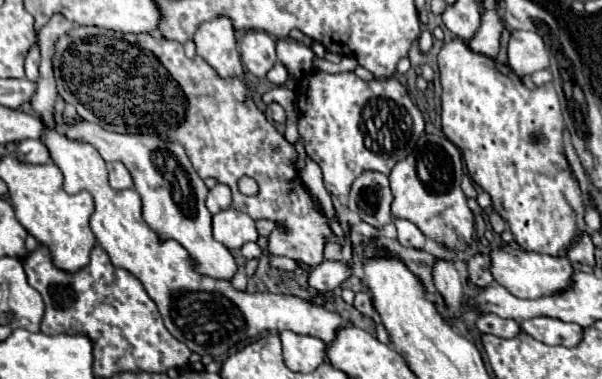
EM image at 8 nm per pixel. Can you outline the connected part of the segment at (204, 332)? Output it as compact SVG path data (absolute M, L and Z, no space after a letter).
M54 16L38 34L38 44L42 50L40 60L40 78L38 90L32 96L32 110L48 124L48 132L42 136L50 150L52 162L64 174L64 190L68 194L86 190L94 198L94 214L90 218L90 228L98 240L98 244L108 252L112 264L116 268L124 268L132 272L146 288L148 296L156 302L168 332L186 344L192 352L212 358L224 358L230 348L236 344L256 338L262 332L282 332L292 330L296 334L308 334L324 340L326 344L334 340L336 330L340 328L340 316L336 312L326 310L324 306L312 306L298 296L288 294L270 294L270 292L240 292L232 286L230 280L214 280L212 276L202 276L190 264L190 254L174 240L158 240L146 224L142 224L142 198L136 190L114 190L108 184L108 172L102 156L90 144L68 140L58 134L52 124L52 108L56 100L56 80L54 80L54 48L60 36L64 36L72 28L62 16Z

